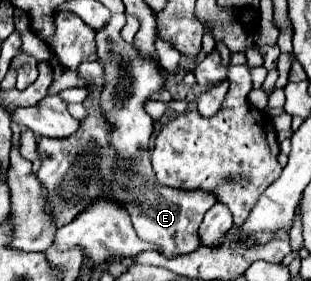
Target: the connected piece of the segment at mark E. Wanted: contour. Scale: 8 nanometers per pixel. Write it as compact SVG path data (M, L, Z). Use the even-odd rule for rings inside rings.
M83 63L79 67L79 75L91 81L89 97L85 107L89 117L81 121L81 127L75 135L67 139L47 139L39 137L39 155L43 159L37 179L41 187L45 187L47 213L53 217L57 227L71 223L93 199L109 197L117 201L129 213L133 221L135 233L149 243L163 247L163 255L175 257L183 253L195 251L201 241L197 229L203 221L203 215L217 203L217 195L211 191L177 191L155 181L149 149L141 151L141 159L137 163L129 163L129 159L113 159L113 151L109 151L109 123L105 123L105 115L101 115L99 95L101 87L101 65L99 63Z

